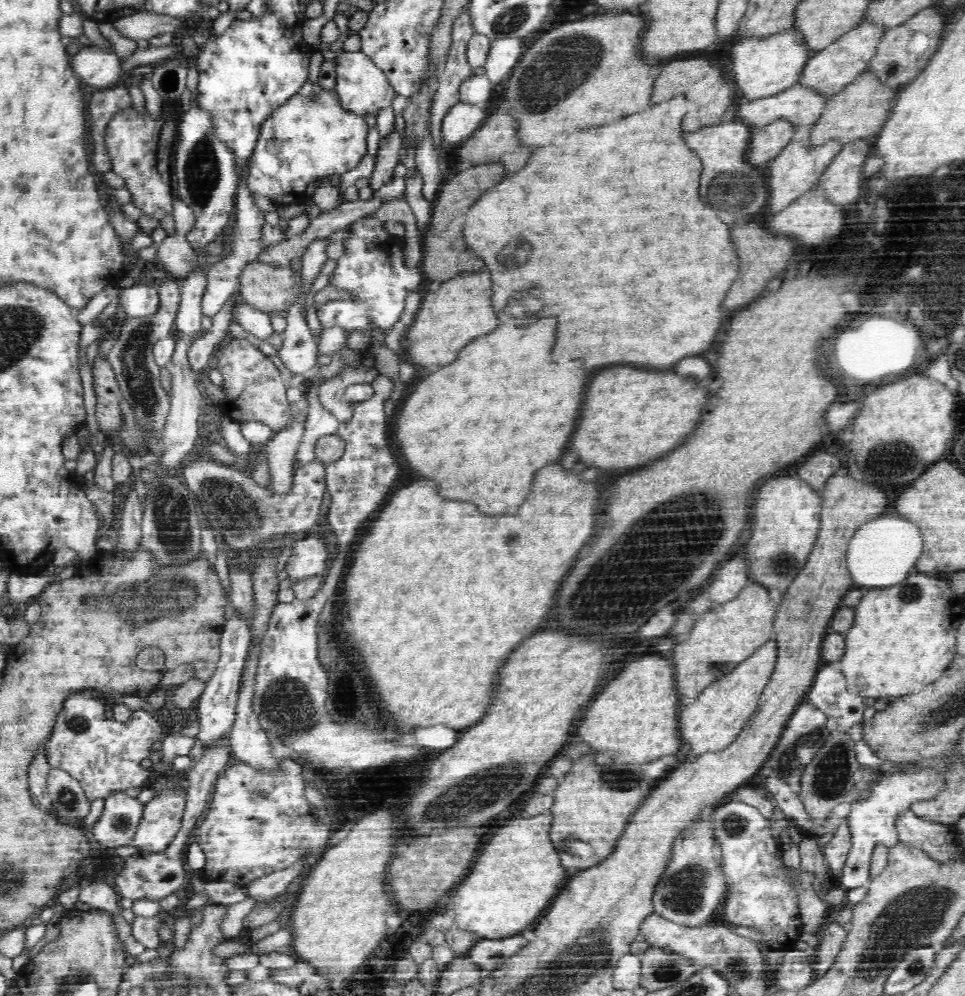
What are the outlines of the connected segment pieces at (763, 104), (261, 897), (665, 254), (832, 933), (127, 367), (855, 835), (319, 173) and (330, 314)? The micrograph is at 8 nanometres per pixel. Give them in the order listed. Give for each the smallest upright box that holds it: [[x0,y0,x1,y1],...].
[[736,83,827,129],[247,859,306,904],[465,106,740,370],[813,923,851,978],[106,276,181,458],[837,767,943,889],[248,80,368,207],[317,217,422,338]]

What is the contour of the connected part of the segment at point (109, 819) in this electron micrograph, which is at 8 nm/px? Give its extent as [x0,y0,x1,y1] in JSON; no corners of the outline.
[92,792,144,848]

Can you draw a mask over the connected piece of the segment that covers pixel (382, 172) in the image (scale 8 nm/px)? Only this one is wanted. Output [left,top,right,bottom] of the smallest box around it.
[369,128,402,191]

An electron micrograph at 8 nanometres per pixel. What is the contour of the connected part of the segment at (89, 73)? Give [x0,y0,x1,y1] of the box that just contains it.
[72,46,123,89]

